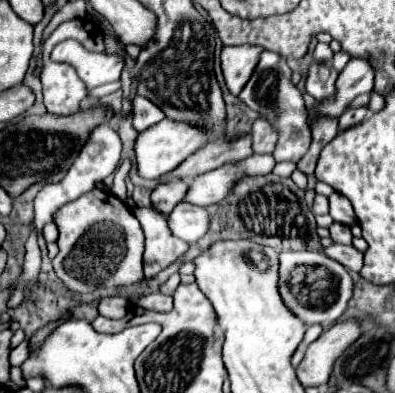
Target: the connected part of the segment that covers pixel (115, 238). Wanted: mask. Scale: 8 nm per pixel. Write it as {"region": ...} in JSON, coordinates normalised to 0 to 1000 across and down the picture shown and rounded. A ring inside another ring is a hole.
{"region":[[[235,481],[200,506],[165,517],[159,532],[139,547],[149,578],[149,649],[134,659],[134,684],[144,705],[165,720],[170,735],[190,746],[235,746],[246,735],[281,735],[306,725],[337,725],[362,710],[362,588],[337,537],[296,506],[281,486]]]}

